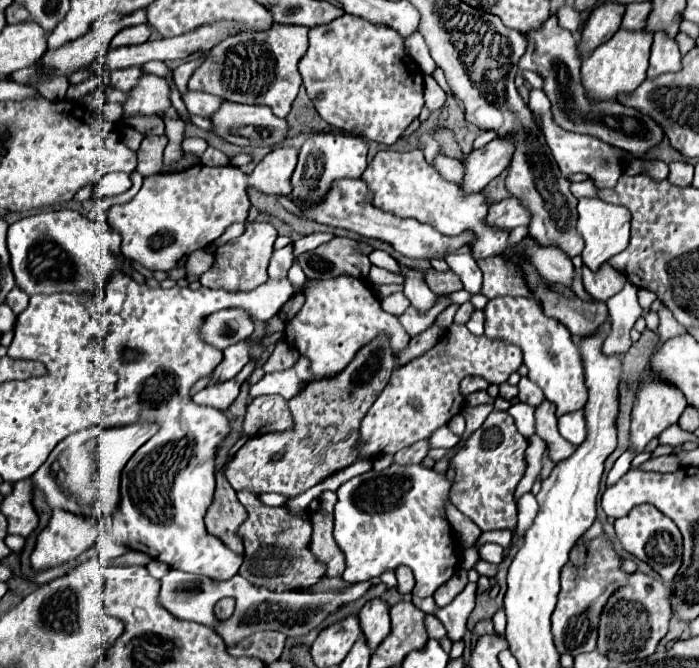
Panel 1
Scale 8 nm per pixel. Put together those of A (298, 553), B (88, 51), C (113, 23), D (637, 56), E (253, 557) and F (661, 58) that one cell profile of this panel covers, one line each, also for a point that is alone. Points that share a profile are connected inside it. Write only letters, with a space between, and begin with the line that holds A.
A E
B C
D
F

